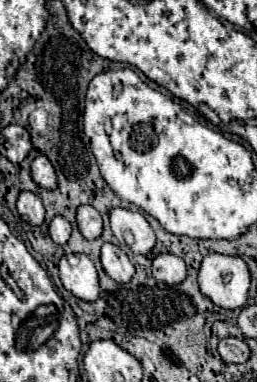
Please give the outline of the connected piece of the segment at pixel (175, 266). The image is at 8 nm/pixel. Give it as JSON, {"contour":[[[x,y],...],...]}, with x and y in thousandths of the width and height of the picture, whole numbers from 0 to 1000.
{"contour":[[[615,662],[591,683],[591,725],[654,746],[693,746],[724,730],[724,688],[677,662]]]}

